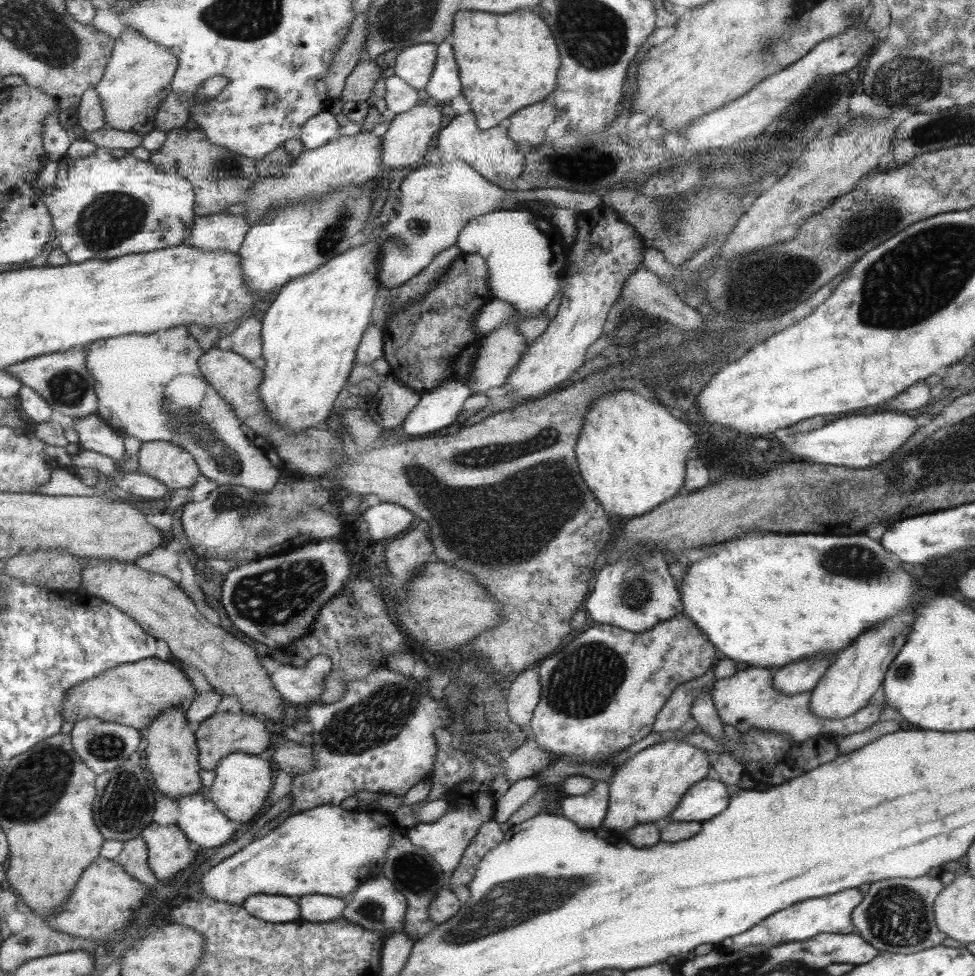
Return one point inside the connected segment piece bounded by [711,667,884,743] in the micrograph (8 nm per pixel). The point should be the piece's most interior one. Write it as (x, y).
(745, 700)

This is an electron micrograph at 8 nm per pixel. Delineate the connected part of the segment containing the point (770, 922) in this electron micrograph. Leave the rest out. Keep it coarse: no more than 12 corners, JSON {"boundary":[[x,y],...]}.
{"boundary":[[857,888],[773,913],[721,951],[771,948],[823,933],[855,933]]}

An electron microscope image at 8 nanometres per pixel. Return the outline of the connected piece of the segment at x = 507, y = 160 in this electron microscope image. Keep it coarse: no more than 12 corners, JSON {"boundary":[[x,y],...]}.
{"boundary":[[471,110],[437,134],[441,161],[462,160],[513,190],[519,145],[499,125],[481,130]]}

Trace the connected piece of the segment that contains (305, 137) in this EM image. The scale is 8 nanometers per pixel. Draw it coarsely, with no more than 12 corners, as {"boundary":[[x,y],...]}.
{"boundary":[[323,110],[297,137],[313,150],[339,136],[335,115]]}

